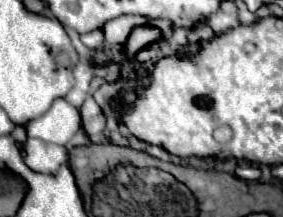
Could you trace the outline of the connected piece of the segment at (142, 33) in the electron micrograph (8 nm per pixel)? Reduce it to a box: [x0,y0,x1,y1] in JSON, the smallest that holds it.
[123,26,161,62]

